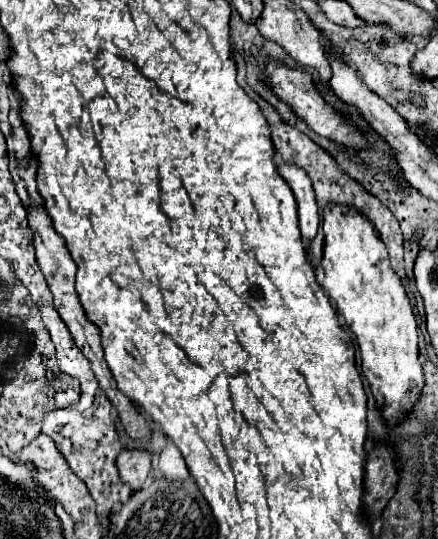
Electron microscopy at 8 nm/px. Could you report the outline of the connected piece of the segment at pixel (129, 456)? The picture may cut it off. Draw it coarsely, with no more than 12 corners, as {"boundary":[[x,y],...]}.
{"boundary":[[126,450],[116,458],[122,482],[132,492],[150,472],[146,450]]}

